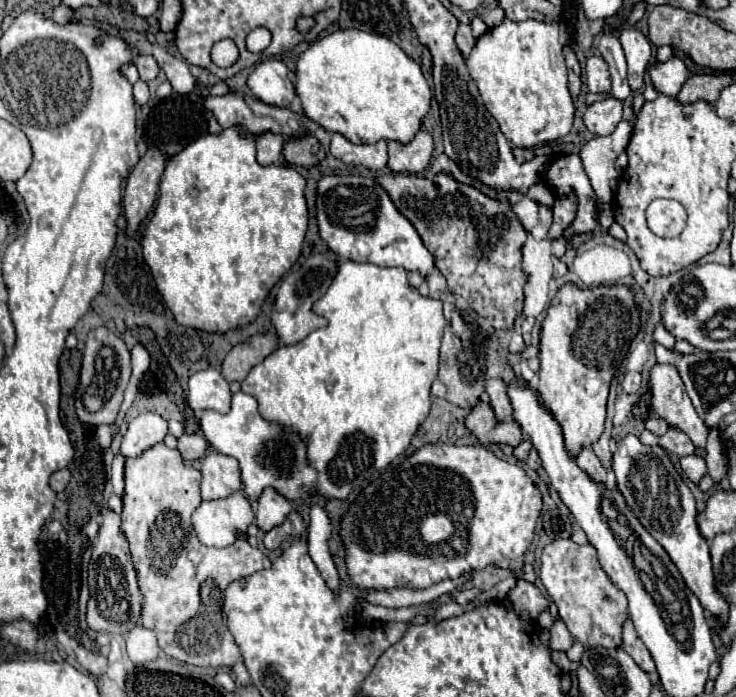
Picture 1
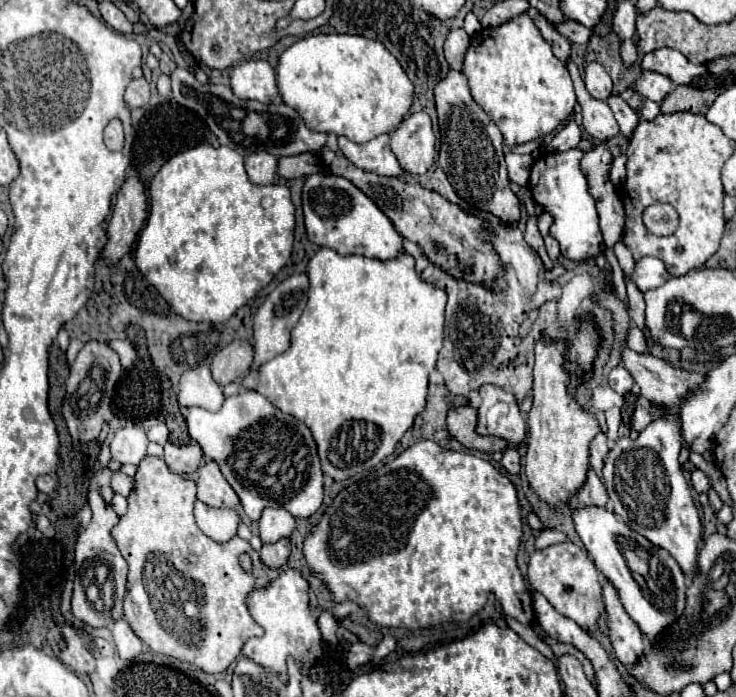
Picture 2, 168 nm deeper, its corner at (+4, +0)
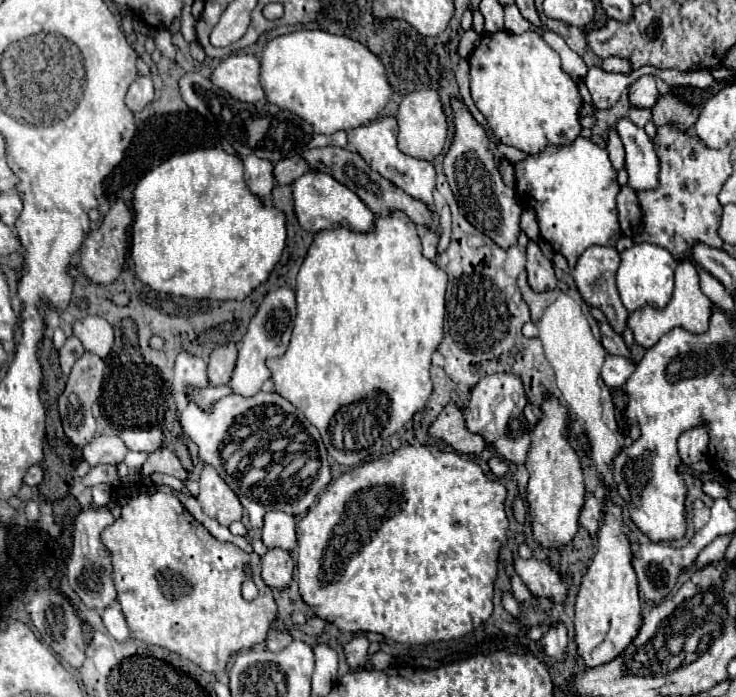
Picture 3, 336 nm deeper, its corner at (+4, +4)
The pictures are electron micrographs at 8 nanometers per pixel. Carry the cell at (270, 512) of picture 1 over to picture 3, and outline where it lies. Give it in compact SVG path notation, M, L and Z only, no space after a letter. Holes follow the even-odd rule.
M282 511L266 513L262 541L268 549L292 551L296 547L296 519Z

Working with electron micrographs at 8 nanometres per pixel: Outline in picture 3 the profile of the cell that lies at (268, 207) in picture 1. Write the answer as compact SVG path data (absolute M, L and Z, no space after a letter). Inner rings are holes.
M210 147L210 149L196 149L170 157L170 161L164 161L162 165L154 167L150 173L146 173L138 185L134 187L134 197L132 197L132 211L134 211L134 223L132 223L132 261L134 261L134 271L140 277L140 281L144 285L148 285L154 291L160 293L168 293L168 295L180 295L180 297L192 297L192 299L244 299L246 295L250 295L258 285L262 285L270 271L274 269L274 265L278 263L282 251L284 251L284 241L286 241L286 221L284 215L262 203L262 199L254 197L246 183L244 183L244 167L240 157L228 155L224 149L218 147Z

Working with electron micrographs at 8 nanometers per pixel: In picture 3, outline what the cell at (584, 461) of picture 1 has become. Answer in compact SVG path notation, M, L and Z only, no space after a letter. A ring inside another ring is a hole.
M588 495L586 503L582 507L580 525L590 533L592 539L596 537L596 533L600 529L600 519L602 519L602 499L596 499L596 497Z

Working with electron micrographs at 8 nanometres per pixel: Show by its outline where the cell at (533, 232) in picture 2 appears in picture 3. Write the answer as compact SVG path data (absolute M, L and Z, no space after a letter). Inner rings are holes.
M528 243L526 271L528 271L528 283L536 293L552 291L558 283L552 263L542 255L542 251L536 243Z

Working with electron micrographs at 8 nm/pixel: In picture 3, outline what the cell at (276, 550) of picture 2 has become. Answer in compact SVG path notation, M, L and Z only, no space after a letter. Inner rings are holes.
M270 549L262 557L262 579L270 589L288 589L292 581L294 561L284 549Z

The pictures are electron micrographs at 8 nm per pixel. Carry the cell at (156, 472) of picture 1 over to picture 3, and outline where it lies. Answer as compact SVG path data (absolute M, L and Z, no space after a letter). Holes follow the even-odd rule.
M139 493L133 496L126 507L122 507L122 515L102 531L100 541L112 557L112 581L118 591L116 599L134 639L178 653L208 673L224 671L232 653L250 649L266 639L268 627L276 619L276 603L272 591L260 577L260 557L256 553L248 555L232 543L214 539L174 495ZM248 565L260 591L258 599L250 603L244 601L240 593L240 587L248 577Z

